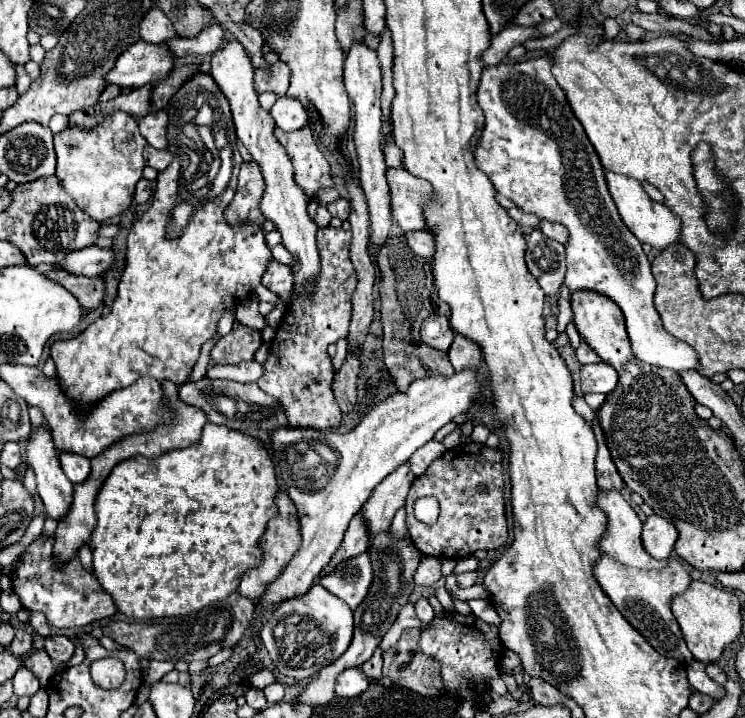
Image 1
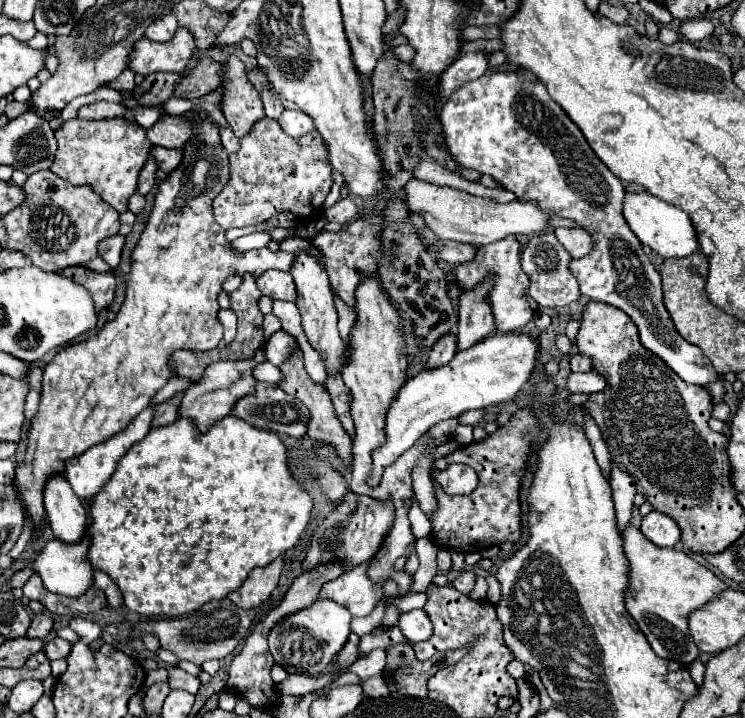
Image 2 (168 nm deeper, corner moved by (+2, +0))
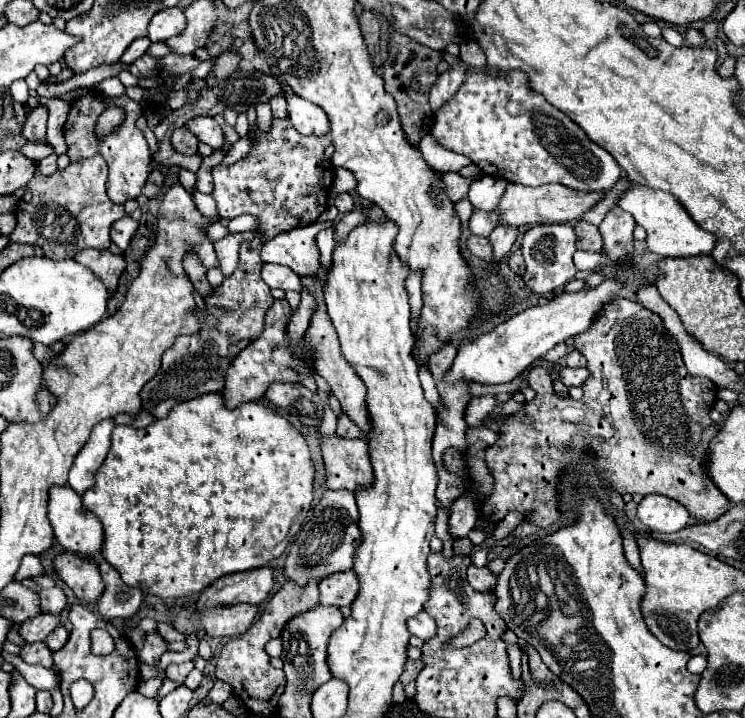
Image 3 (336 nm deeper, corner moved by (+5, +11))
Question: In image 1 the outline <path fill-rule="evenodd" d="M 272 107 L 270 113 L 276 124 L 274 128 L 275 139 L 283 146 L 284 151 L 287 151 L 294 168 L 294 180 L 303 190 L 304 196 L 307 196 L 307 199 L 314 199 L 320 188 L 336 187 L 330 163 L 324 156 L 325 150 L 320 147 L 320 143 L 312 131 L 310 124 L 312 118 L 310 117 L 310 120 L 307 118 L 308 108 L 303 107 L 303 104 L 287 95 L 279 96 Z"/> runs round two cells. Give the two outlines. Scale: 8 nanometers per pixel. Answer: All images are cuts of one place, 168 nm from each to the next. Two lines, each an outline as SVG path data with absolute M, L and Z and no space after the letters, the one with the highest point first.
M284 95L270 109L271 117L280 131L293 132L309 125L312 118L307 118L308 108L303 107L297 100Z
M311 124L293 132L274 128L275 139L287 151L294 168L294 180L307 199L314 199L320 188L334 188L335 181L330 170L330 163L324 156Z

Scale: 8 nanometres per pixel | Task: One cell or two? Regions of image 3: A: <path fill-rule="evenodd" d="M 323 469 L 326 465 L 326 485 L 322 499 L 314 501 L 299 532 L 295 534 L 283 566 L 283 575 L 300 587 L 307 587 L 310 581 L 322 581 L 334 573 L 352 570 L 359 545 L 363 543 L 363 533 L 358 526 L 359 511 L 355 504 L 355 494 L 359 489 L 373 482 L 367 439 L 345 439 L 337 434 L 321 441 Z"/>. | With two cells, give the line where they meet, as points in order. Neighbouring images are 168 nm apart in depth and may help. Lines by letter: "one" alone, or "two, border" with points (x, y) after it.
A: two, border (325, 488), (350, 490), (354, 494)

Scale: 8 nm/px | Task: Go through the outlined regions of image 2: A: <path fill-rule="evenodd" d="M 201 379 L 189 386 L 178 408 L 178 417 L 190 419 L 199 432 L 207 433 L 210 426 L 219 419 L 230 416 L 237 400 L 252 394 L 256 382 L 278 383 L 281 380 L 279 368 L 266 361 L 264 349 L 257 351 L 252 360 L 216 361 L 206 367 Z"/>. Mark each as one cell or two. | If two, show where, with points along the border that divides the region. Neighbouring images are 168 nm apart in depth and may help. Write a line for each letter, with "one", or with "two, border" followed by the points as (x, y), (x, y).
A: two, border (265, 361), (259, 362), (251, 370), (252, 377), (256, 381)

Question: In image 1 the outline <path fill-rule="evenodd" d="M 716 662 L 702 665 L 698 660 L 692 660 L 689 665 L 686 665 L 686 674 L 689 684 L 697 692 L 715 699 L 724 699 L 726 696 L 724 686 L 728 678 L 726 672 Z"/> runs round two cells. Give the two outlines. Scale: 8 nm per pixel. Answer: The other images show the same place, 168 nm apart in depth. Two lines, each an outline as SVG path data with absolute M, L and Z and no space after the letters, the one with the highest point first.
M692 660L689 665L686 665L686 674L689 684L697 692L715 697L715 699L724 699L726 696L724 687L720 687L709 678L709 675L706 674L706 665L702 665L698 660Z
M712 661L709 664L706 664L706 674L709 675L711 680L714 680L716 684L720 685L720 687L724 687L728 678L726 672L719 667L716 663L717 661Z

